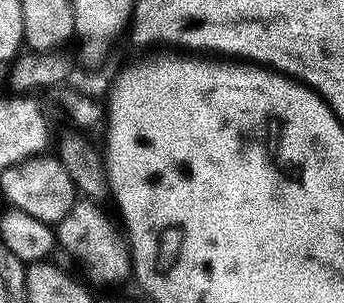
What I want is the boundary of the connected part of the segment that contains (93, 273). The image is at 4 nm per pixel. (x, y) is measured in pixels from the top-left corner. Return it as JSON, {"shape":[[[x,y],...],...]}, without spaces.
{"shape":[[[78,200],[73,203],[71,212],[63,216],[63,220],[56,223],[55,242],[73,258],[78,258],[85,265],[89,278],[101,286],[109,286],[112,282],[121,282],[131,274],[131,251],[126,241],[113,232],[112,226],[105,219],[104,214],[91,200]]]}

